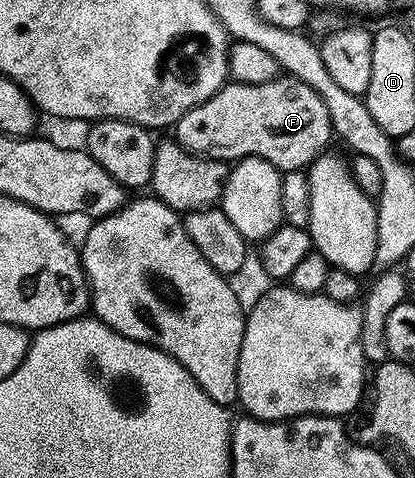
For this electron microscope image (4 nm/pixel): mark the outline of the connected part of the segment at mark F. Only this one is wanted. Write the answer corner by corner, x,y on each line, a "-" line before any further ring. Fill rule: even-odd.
280,76
269,80
265,84
241,84
240,82
228,81
213,96
209,96
209,100
205,100
201,104
197,104
197,108
193,108
189,112
185,112
185,116
181,116
181,120
175,123
173,127
174,137
178,140
186,150
190,150
192,154
214,158
221,162
234,164
241,158
260,158
269,164
276,166
280,172
289,170
303,170
310,167
311,163
328,149
327,146
333,142
333,131
331,129
331,121
329,120
329,108
325,108
325,100
321,100
321,96
317,96
317,92
313,92
313,88
309,88
309,84
305,84
299,78
290,76

